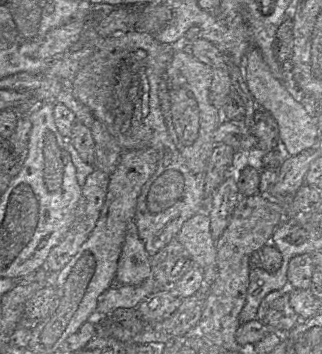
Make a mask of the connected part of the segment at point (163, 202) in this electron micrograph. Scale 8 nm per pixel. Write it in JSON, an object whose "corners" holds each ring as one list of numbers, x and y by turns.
{"corners":[[131,30,115,34,102,42,71,81,73,96,90,109,94,118,105,126,122,151,152,148,158,155,155,171,143,185,137,198,133,218,139,239,149,256,155,255,175,238,185,221,200,213,204,198,205,174,195,174,188,168,167,132,159,106,158,87,172,59,173,50,173,45,159,42,149,33]]}

